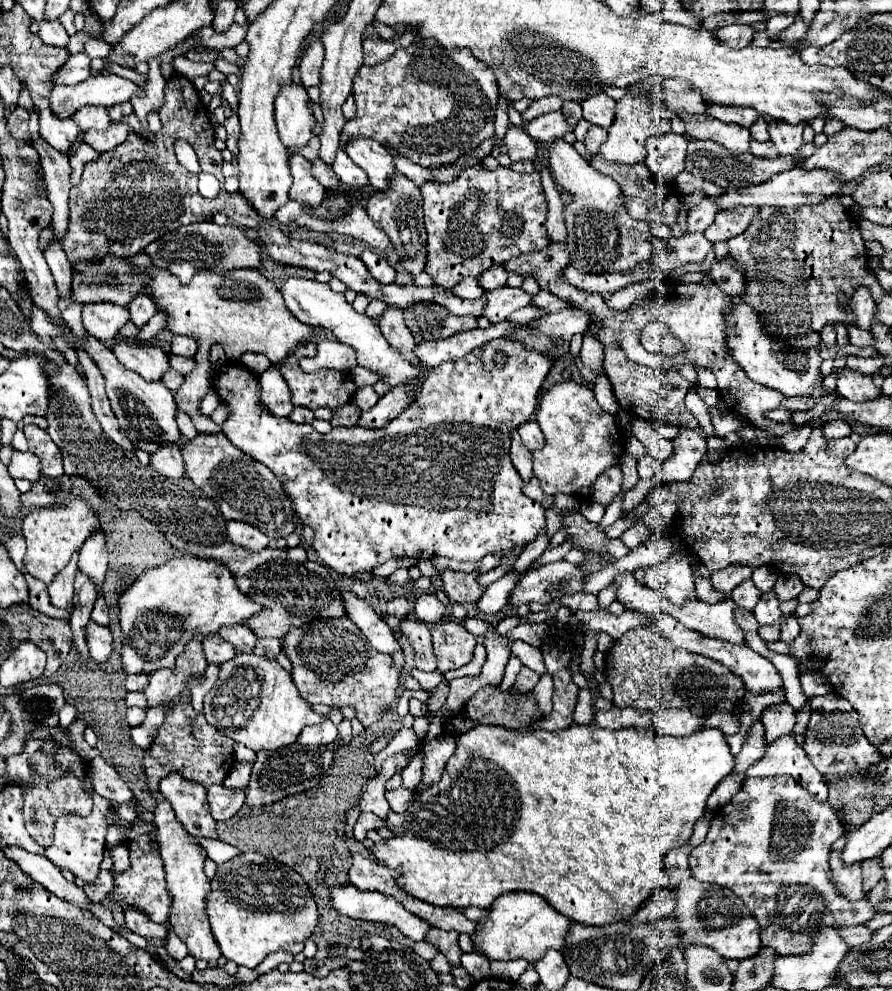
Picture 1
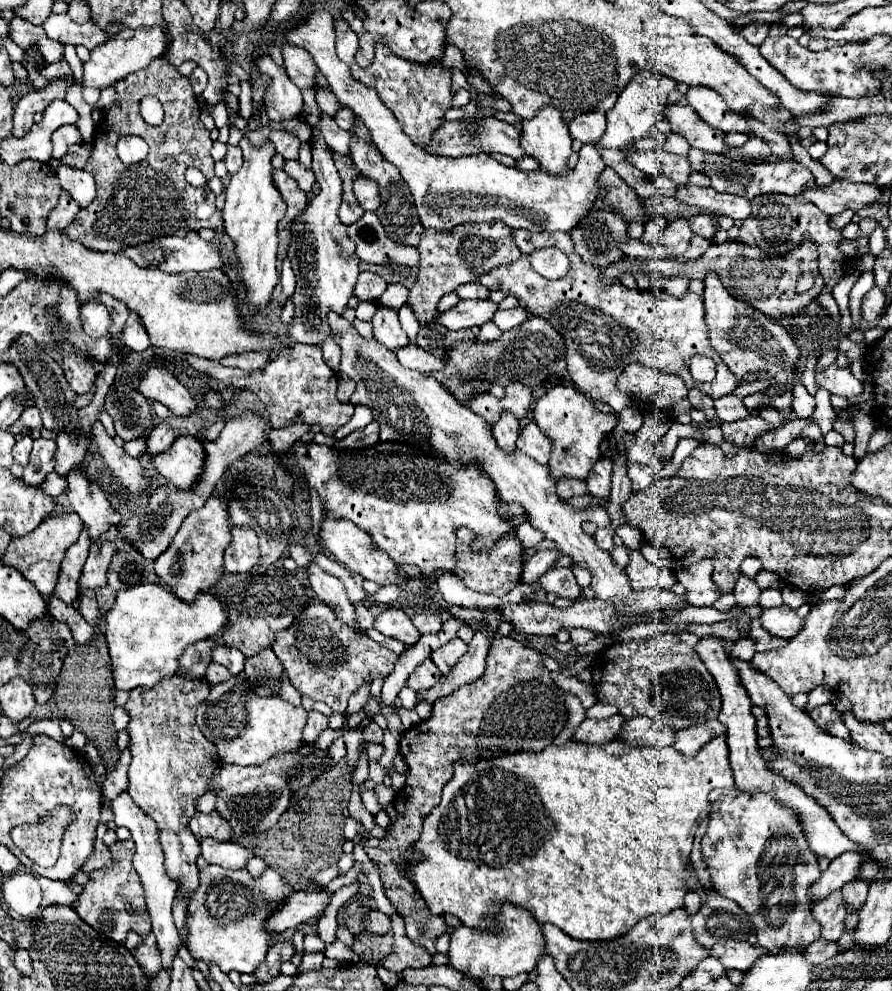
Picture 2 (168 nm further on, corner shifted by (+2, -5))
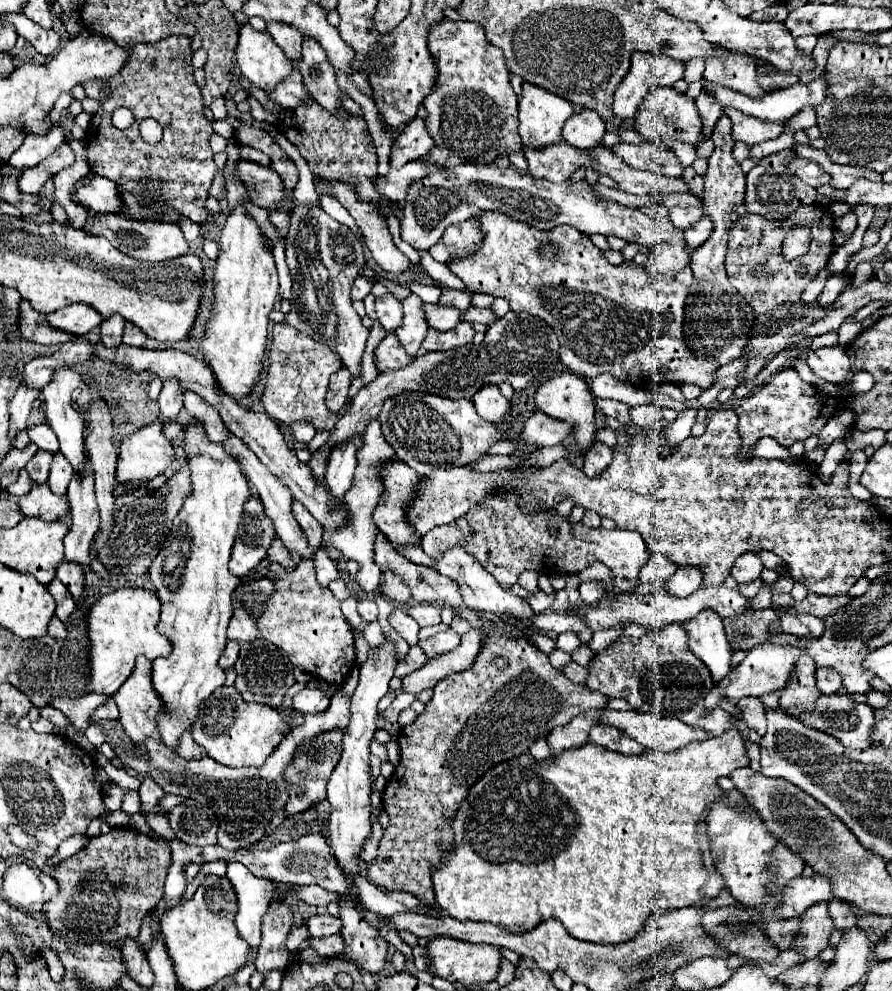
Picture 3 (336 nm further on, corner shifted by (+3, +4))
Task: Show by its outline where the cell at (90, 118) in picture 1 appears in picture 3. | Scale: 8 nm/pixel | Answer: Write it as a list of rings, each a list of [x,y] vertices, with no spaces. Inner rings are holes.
[[[57,124],[51,128],[49,134],[31,134],[25,136],[21,148],[15,150],[15,154],[9,158],[9,164],[13,164],[15,168],[29,168],[39,164],[39,160],[45,160],[47,156],[51,156],[65,140],[65,132],[63,128]]]

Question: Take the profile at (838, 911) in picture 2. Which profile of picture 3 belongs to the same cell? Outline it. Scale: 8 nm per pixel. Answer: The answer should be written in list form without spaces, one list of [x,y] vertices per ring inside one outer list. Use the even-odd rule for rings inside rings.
[[[827,902],[813,904],[803,912],[803,924],[793,948],[801,950],[805,958],[815,958],[823,948],[829,946],[829,936],[833,932],[833,920],[827,910]]]

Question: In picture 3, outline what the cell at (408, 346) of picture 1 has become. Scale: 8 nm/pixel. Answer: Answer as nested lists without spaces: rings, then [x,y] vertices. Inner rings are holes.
[[[385,294],[385,296],[377,298],[375,312],[377,312],[377,320],[381,322],[381,326],[387,332],[395,332],[399,328],[401,318],[403,318],[403,310],[401,310],[401,302],[393,294]]]

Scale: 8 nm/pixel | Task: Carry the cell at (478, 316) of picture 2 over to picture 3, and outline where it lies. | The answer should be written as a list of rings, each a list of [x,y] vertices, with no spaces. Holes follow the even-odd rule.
[[[427,304],[427,324],[435,330],[451,330],[461,322],[463,310],[443,304]]]

